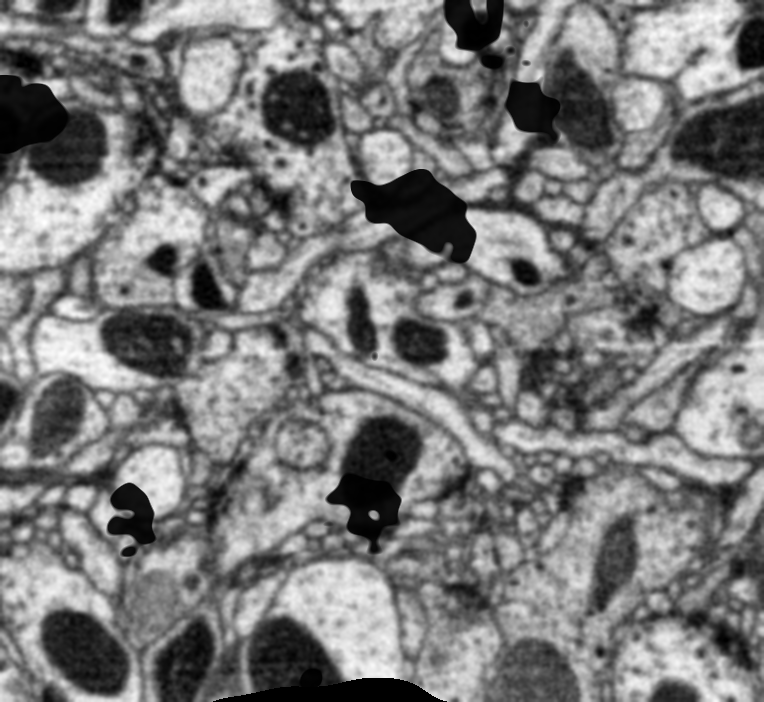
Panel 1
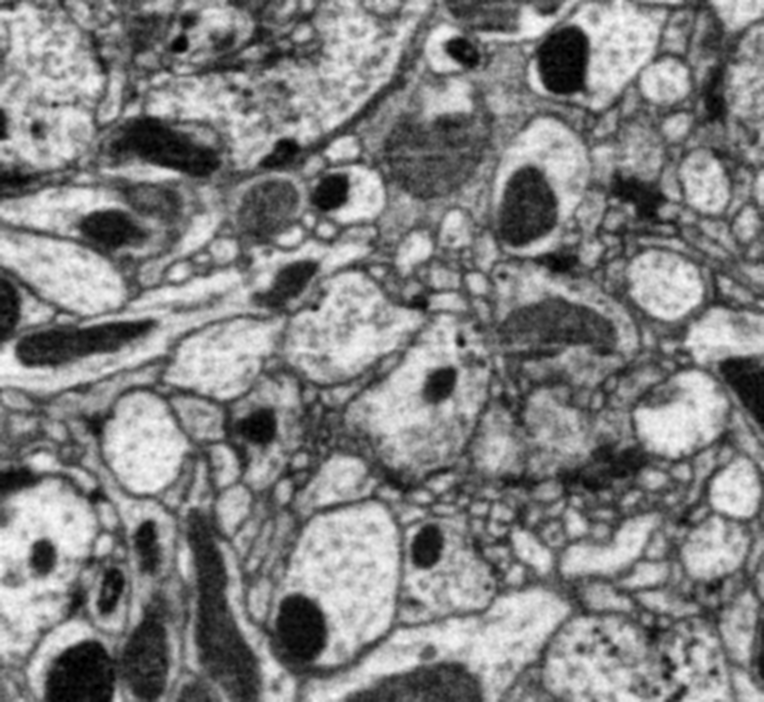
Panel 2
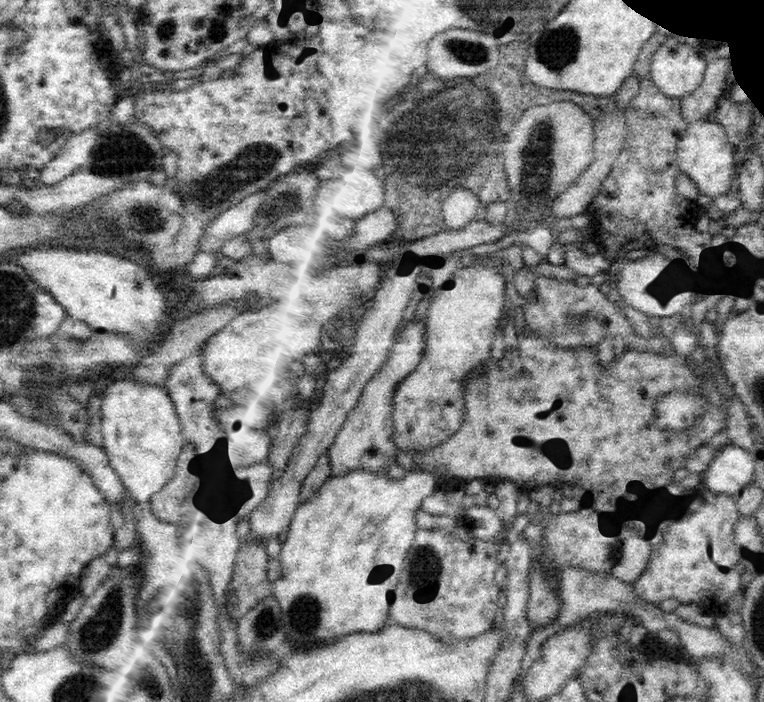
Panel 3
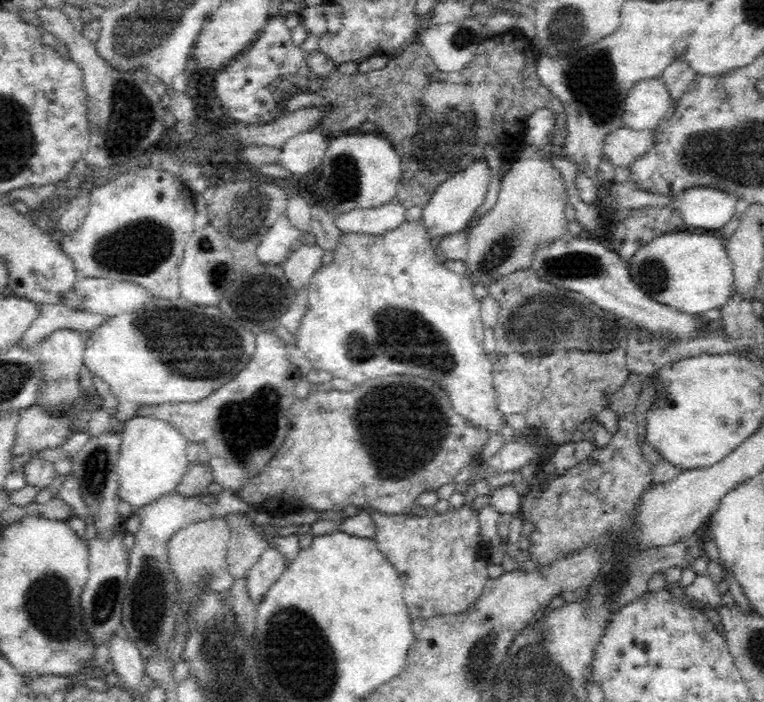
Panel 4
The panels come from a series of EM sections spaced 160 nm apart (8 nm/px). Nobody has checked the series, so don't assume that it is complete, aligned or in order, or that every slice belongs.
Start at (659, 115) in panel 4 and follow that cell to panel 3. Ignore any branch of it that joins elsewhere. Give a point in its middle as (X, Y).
(676, 70)

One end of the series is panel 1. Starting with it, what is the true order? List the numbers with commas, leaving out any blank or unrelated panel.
1, 4, 2, 3

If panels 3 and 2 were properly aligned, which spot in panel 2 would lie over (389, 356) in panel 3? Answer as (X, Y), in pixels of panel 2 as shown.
(387, 361)

